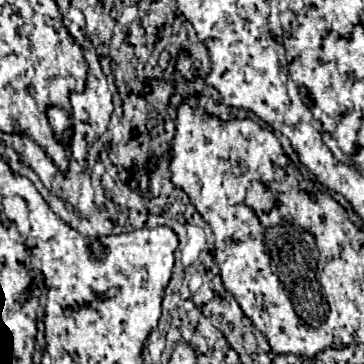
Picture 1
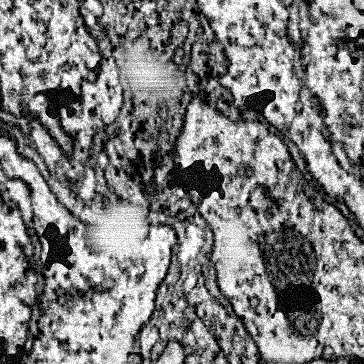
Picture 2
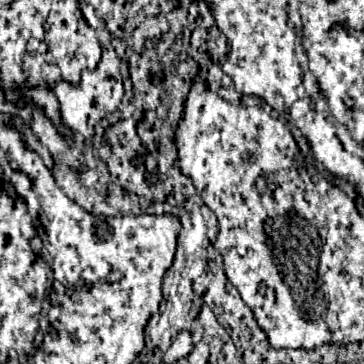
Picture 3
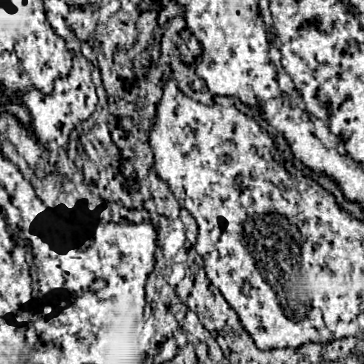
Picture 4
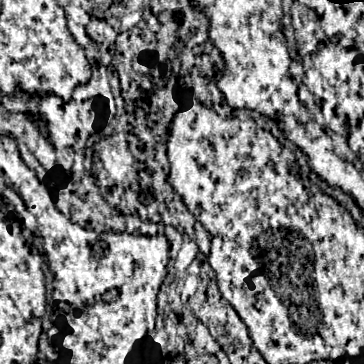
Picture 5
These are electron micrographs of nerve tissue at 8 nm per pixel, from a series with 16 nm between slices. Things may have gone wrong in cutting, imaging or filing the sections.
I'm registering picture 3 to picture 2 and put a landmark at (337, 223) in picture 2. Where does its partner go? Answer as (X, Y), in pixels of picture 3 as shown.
(343, 206)

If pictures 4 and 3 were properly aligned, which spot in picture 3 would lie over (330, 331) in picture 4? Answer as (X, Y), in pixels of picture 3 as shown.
(344, 335)

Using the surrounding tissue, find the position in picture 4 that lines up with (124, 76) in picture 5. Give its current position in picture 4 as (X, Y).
(104, 66)

